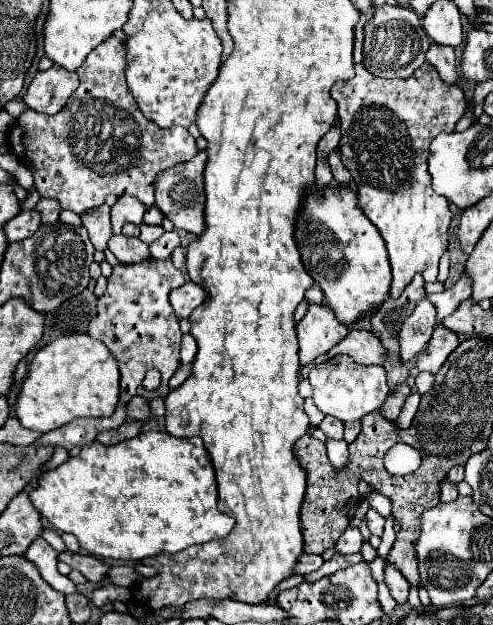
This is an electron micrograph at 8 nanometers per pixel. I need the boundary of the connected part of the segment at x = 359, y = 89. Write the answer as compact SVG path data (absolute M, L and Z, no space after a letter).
M425 61L409 79L379 79L375 75L371 75L363 63L355 63L355 77L349 79L349 81L343 81L343 83L337 83L333 89L331 89L331 97L337 101L339 109L337 109L337 117L339 117L339 123L341 123L341 141L339 141L339 151L343 155L343 165L347 167L347 171L353 175L353 181L357 185L357 193L359 193L359 207L361 211L369 217L369 221L379 229L385 245L387 245L387 251L389 251L389 261L391 261L391 269L393 269L393 283L391 283L391 291L389 291L389 297L391 299L397 299L403 289L411 283L413 275L415 273L423 273L423 279L425 281L437 281L437 265L439 265L439 259L443 255L443 251L447 249L449 245L449 223L451 223L451 211L449 211L449 203L445 197L437 195L433 189L431 189L431 175L427 171L427 157L429 157L429 143L441 133L441 131L447 131L451 133L457 125L457 121L463 117L465 113L465 107L467 107L467 101L465 101L465 95L463 91L457 87L457 85L445 85L441 81L441 77L437 77L437 69L433 69L433 65L429 65L429 61Z

